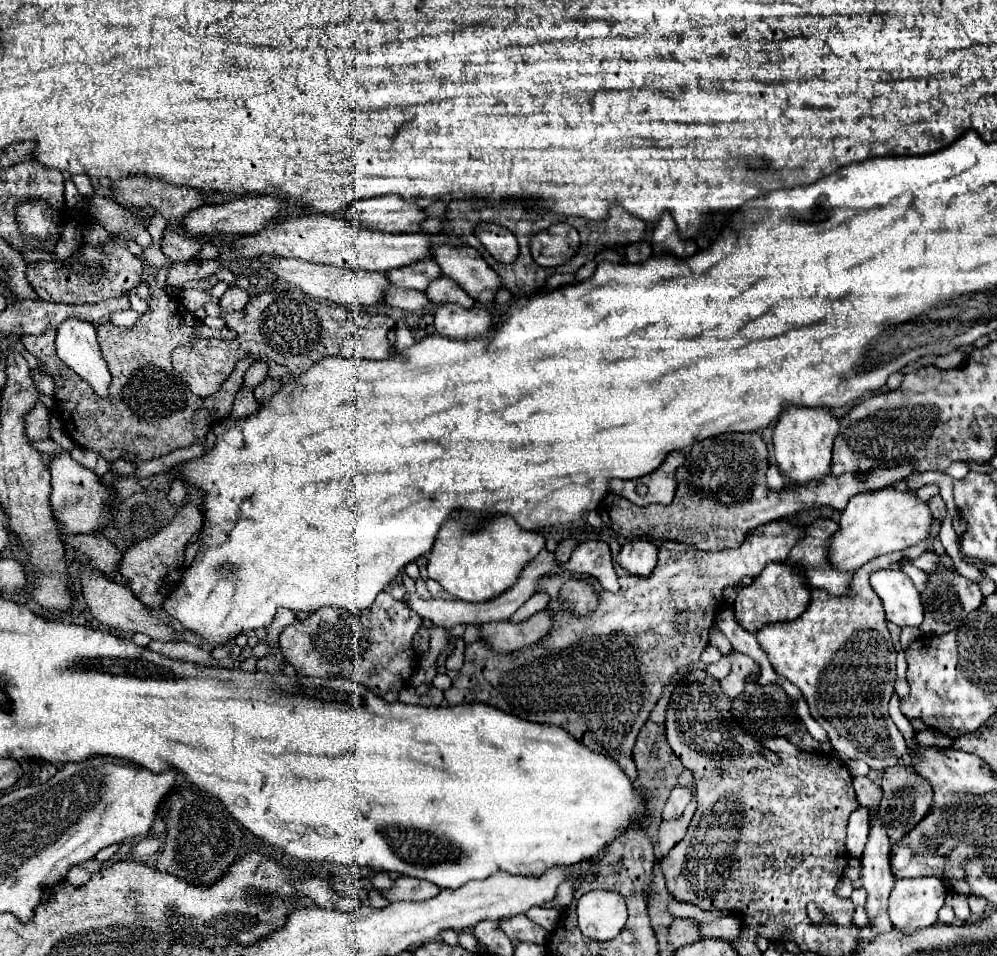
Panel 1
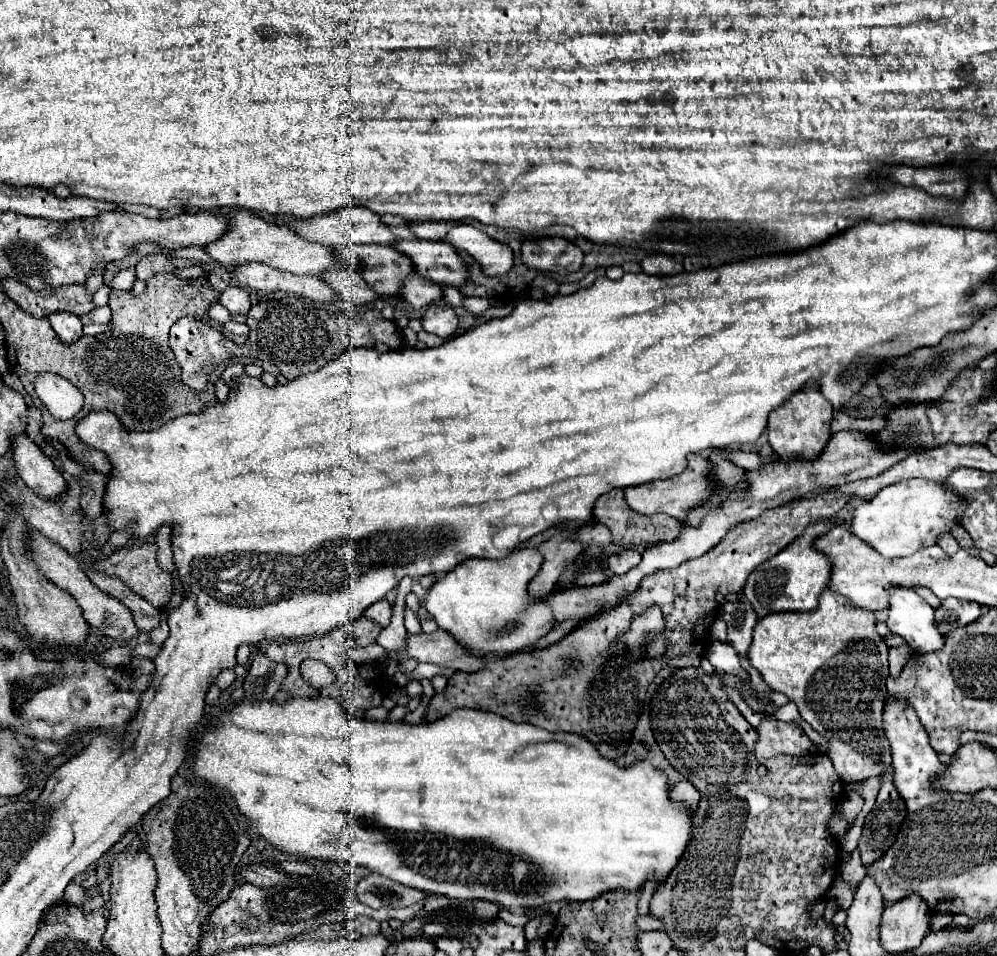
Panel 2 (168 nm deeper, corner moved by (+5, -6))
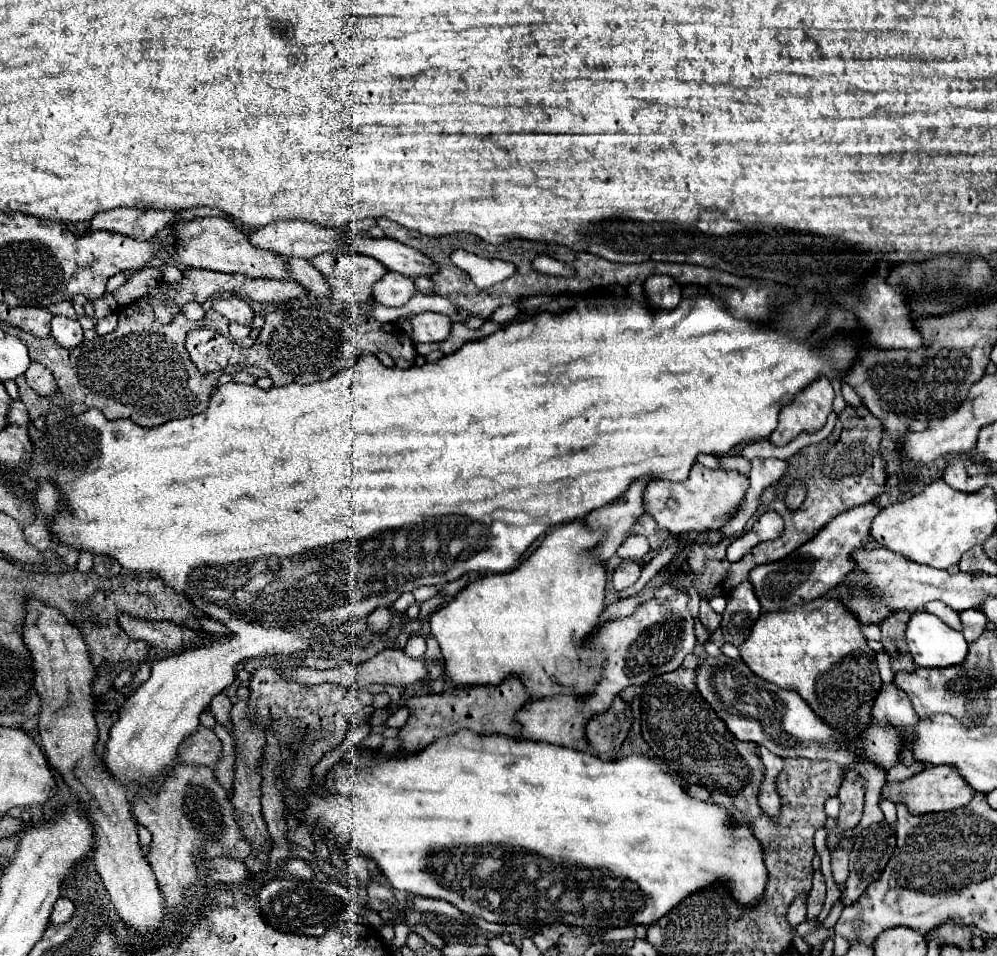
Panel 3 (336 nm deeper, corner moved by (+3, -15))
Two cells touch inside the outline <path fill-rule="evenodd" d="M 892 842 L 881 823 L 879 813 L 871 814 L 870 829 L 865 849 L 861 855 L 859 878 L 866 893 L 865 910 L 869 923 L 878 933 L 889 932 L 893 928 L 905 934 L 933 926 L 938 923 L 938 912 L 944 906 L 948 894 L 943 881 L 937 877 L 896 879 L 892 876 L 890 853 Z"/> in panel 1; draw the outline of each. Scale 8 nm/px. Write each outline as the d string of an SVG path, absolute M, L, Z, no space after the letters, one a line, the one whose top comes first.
M875 812L871 814L870 829L865 849L861 855L861 872L859 878L863 884L864 891L866 893L865 910L867 910L867 916L869 923L873 930L878 933L889 932L893 929L893 923L890 920L888 913L888 898L891 895L893 885L896 878L892 876L890 865L890 853L892 842L888 839L886 830L881 823L879 813Z
M937 877L896 879L888 898L888 913L893 927L911 934L938 923L938 912L944 906L947 894L946 886Z

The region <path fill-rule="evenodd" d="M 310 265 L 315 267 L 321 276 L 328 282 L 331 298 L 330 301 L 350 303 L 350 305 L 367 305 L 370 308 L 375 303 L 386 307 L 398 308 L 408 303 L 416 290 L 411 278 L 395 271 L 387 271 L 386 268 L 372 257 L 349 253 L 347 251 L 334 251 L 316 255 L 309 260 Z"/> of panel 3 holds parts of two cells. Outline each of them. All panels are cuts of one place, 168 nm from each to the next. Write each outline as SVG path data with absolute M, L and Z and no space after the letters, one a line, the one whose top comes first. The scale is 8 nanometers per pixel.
M334 251L316 255L309 260L310 265L315 267L321 276L328 282L331 298L330 301L340 301L340 303L350 303L350 305L367 305L370 308L376 302L373 298L373 286L387 274L386 268L372 257L349 253L347 251Z
M387 271L387 274L373 286L373 298L374 302L381 305L398 308L408 303L415 290L411 278L395 271Z

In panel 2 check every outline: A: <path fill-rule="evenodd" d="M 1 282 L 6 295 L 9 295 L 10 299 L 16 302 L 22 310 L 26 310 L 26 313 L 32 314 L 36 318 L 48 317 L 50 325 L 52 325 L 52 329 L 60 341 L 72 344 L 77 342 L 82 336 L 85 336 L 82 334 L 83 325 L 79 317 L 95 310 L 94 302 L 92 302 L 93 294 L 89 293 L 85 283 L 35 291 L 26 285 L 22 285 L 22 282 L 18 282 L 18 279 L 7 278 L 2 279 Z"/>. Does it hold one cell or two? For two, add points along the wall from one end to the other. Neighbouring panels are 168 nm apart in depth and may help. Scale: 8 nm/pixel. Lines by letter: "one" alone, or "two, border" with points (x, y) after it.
A: two, border (46, 316), (56, 311), (69, 311), (79, 316)

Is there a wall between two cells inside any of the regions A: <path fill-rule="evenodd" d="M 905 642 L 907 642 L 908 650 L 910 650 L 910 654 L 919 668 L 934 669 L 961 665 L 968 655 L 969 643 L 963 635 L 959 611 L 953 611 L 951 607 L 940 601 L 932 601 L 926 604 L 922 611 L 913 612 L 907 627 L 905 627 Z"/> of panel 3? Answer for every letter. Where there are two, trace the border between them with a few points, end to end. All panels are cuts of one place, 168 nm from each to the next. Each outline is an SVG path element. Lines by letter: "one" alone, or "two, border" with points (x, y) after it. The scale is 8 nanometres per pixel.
A: two, border (923, 609), (935, 614), (947, 624), (962, 632)

